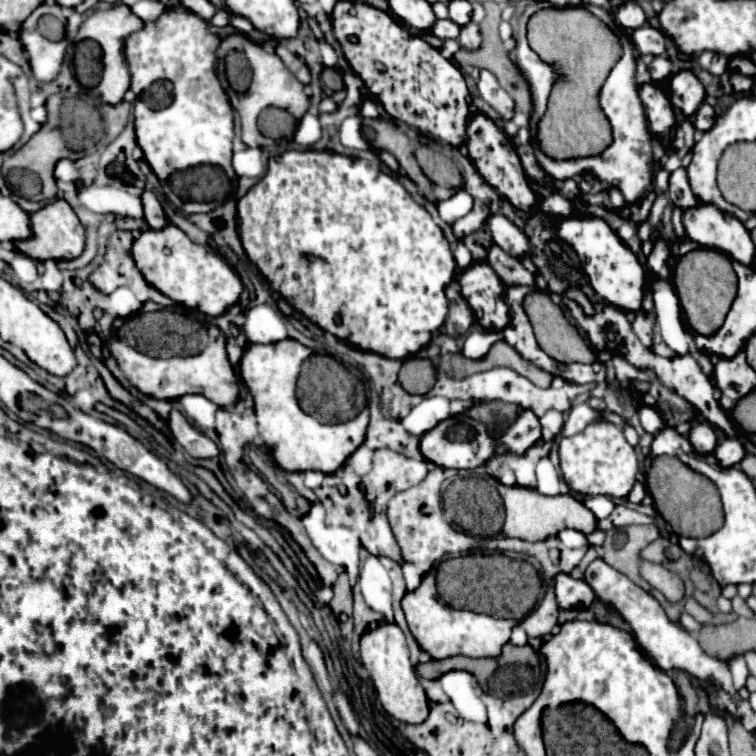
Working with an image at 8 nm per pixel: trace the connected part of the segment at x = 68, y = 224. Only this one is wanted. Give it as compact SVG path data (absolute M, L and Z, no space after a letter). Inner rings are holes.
M56 200L56 202L46 204L44 208L40 208L38 212L34 212L30 216L30 222L32 222L32 238L14 242L22 254L26 254L34 260L48 260L48 258L72 260L84 252L84 242L86 242L84 226L76 218L76 212L72 210L72 206L68 206L68 202Z

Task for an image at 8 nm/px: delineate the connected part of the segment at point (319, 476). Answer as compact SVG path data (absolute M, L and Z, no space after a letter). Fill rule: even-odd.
M306 471L302 472L302 474L304 474L304 486L306 486L306 488L310 488L310 490L315 490L320 487L325 475L327 475L316 471Z

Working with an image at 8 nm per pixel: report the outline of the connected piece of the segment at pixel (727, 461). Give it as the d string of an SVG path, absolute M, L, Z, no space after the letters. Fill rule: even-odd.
M726 438L726 440L720 440L718 442L718 446L714 450L714 456L718 458L720 466L730 468L730 466L738 466L744 460L746 450L744 450L744 446L738 440Z

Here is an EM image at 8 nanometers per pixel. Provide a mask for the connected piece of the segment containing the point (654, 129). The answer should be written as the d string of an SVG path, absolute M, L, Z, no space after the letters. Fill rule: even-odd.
M642 84L640 86L640 100L642 100L644 112L646 112L650 132L652 134L668 134L676 124L668 94L660 86Z

